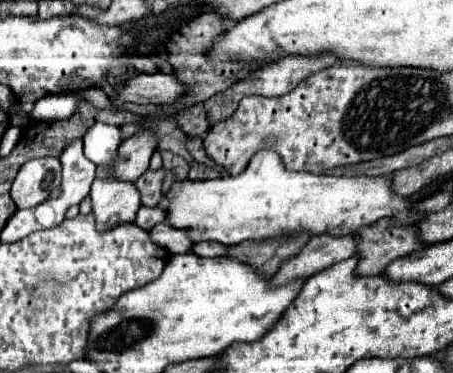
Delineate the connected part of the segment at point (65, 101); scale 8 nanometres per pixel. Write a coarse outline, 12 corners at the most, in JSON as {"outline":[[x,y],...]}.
{"outline":[[47,95],[29,115],[39,121],[67,119],[83,99]]}

